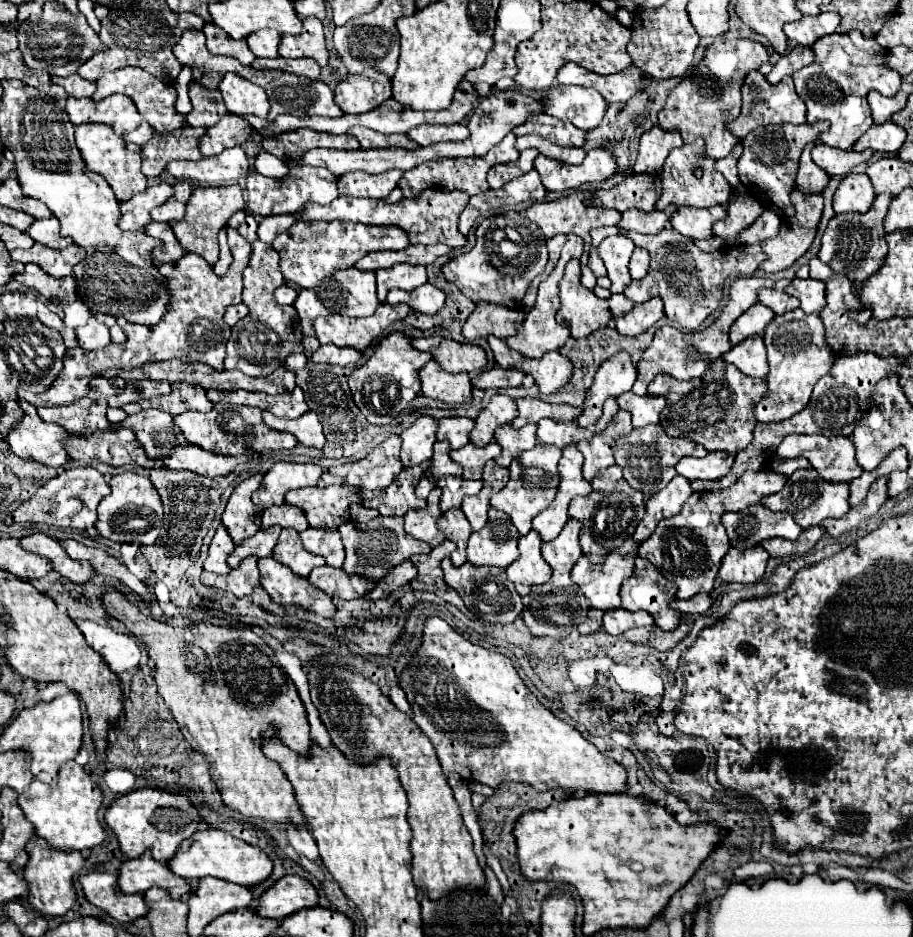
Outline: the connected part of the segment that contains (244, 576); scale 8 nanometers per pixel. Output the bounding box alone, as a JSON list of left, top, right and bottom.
[200,556,260,598]

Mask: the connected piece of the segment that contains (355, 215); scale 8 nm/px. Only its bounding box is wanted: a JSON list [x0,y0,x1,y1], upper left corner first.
[300,188,470,248]

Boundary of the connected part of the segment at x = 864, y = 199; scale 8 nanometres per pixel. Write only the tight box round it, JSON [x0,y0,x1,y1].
[834,174,874,212]

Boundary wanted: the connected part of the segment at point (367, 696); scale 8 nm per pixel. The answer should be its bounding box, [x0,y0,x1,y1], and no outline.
[308,666,486,902]

